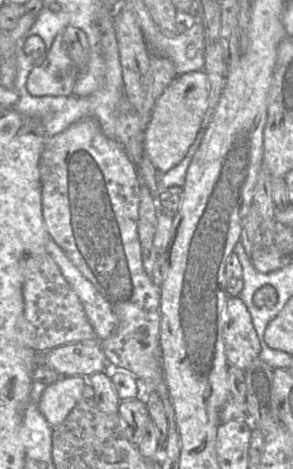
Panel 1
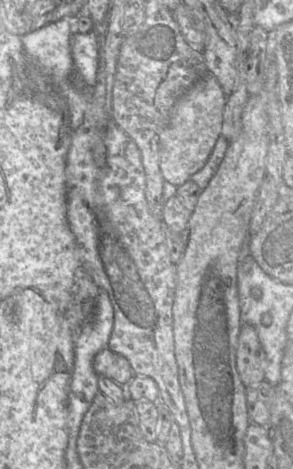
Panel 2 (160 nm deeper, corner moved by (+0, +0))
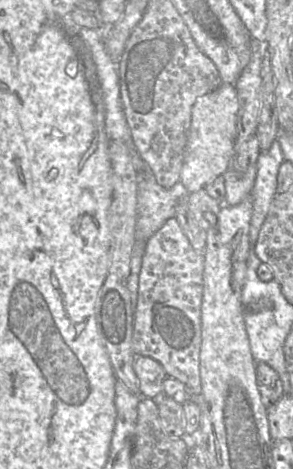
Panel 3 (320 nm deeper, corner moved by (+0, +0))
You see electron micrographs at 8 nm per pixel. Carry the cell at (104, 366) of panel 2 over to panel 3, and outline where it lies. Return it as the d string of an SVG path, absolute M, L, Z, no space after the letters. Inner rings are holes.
M136 355L133 368L139 381L139 394L143 398L157 400L163 394L163 381L167 374L156 360Z

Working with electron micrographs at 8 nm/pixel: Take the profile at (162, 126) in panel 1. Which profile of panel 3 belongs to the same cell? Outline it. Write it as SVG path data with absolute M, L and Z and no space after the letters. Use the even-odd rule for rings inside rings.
M222 83L217 89L199 97L192 107L191 124L180 172L180 182L188 193L196 192L223 175L234 156L234 142L239 100L234 85Z

